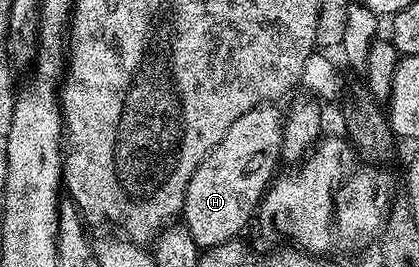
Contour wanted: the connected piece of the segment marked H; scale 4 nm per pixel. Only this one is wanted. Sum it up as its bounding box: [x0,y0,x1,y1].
[181,104,284,248]

